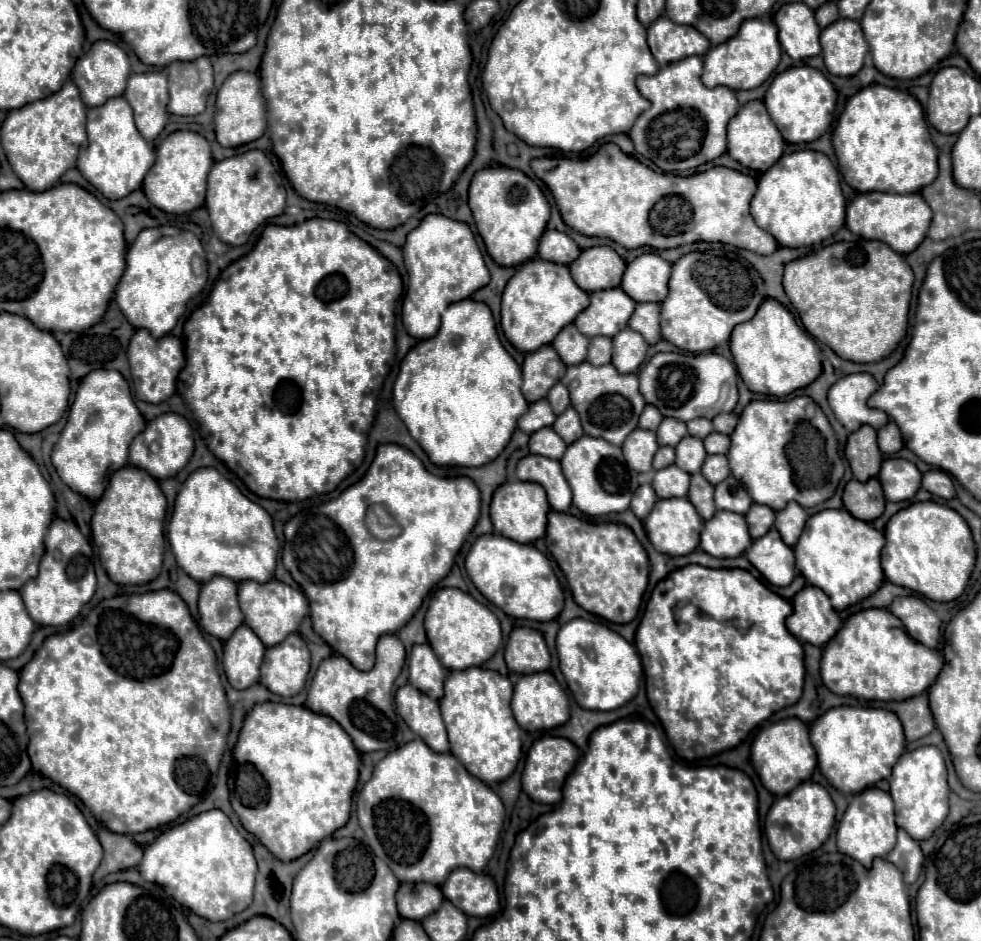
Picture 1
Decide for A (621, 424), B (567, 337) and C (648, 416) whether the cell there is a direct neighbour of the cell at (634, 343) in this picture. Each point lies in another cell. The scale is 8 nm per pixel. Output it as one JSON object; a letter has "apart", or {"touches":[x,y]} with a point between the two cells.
{"A":{"touches":[620,371]},"B":"apart","C":"apart"}

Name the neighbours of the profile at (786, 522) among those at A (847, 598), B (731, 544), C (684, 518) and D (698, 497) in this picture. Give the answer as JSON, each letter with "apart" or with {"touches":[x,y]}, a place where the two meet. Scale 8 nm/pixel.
{"A":{"touches":[801,532]},"B":"apart","C":"apart","D":"apart"}

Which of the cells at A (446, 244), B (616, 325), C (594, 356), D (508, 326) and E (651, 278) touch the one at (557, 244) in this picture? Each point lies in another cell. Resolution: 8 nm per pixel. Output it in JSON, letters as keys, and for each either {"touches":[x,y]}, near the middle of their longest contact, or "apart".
{"A":"apart","B":"apart","C":"apart","D":{"touches":[551,261]},"E":"apart"}

